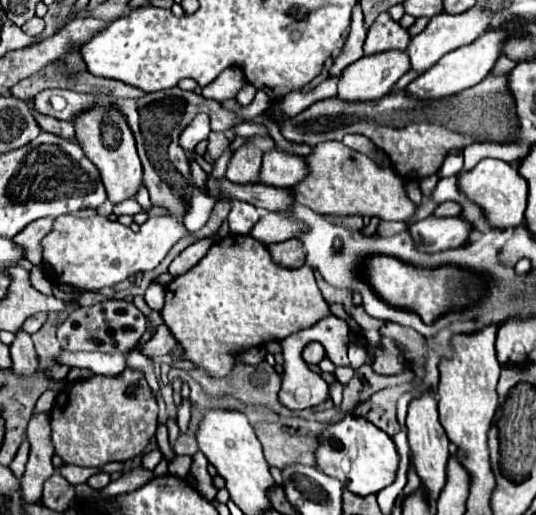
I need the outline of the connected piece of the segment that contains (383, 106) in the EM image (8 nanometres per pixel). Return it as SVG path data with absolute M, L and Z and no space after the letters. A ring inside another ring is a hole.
M487 76L477 86L457 94L457 98L447 98L447 102L411 102L411 98L403 98L401 90L375 102L337 102L337 98L327 98L293 118L279 120L283 138L293 144L317 146L327 140L341 140L345 134L363 134L391 158L391 166L403 180L423 180L437 174L449 150L465 148L471 142L513 140L517 126L519 120L505 76Z

